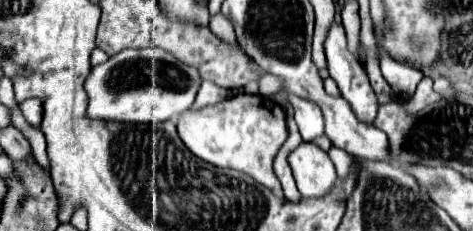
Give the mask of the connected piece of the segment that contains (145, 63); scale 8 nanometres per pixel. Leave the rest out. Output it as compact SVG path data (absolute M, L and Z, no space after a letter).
M124 49L92 67L84 83L90 99L86 117L118 123L162 123L184 113L194 103L200 83L202 79L198 77L198 71L190 69L164 49Z

